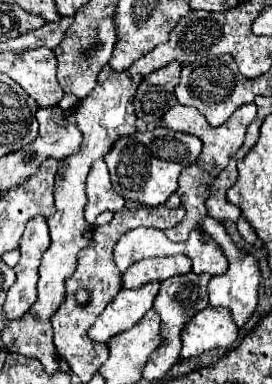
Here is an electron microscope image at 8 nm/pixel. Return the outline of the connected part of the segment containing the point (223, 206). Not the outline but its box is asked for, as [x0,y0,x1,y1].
[206,174,240,220]

